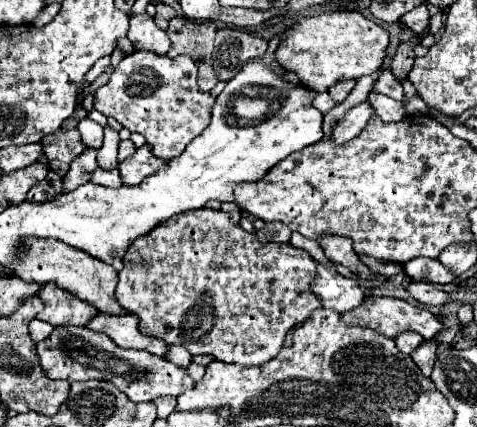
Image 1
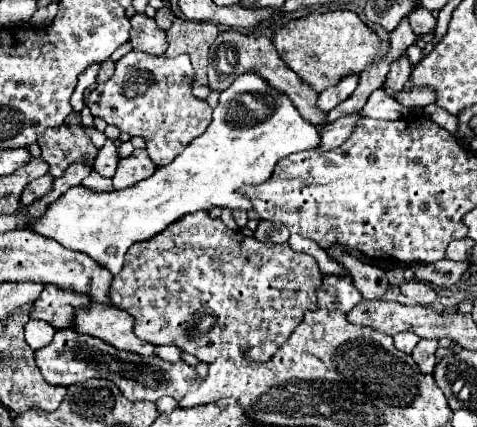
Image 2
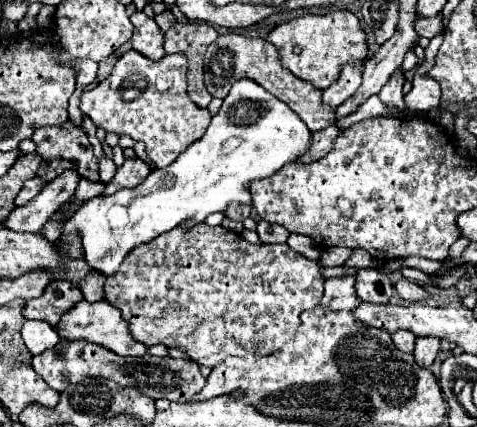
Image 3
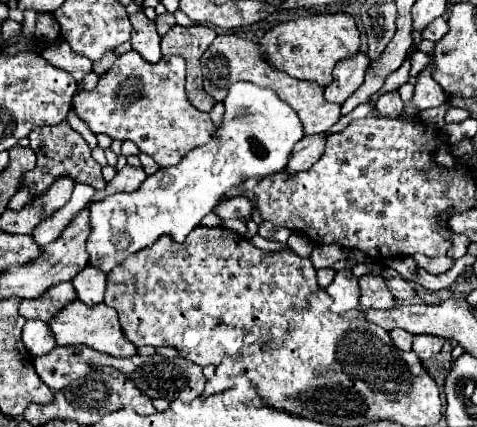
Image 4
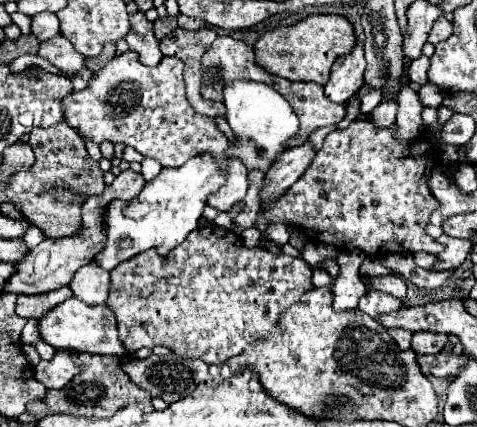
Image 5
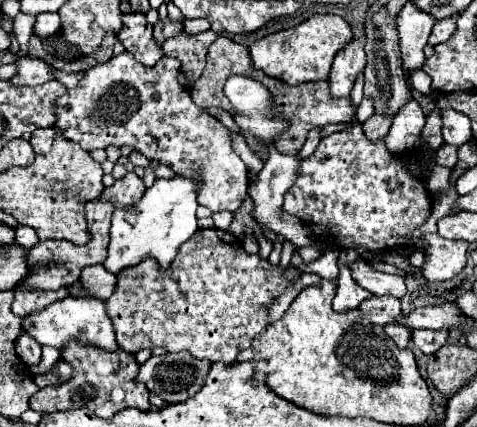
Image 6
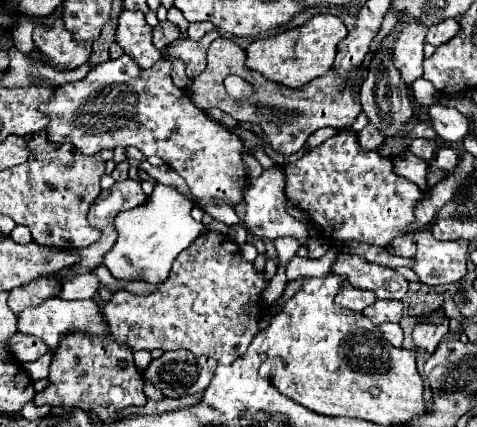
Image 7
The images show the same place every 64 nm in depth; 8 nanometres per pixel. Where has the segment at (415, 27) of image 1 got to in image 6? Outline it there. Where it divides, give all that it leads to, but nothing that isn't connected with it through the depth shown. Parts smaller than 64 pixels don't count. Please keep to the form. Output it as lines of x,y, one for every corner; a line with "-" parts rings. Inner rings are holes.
444,18
444,20
438,20
432,28
432,34
430,34
430,40
428,44
436,46
436,44
442,44
446,42
452,34
456,32
456,22
452,18

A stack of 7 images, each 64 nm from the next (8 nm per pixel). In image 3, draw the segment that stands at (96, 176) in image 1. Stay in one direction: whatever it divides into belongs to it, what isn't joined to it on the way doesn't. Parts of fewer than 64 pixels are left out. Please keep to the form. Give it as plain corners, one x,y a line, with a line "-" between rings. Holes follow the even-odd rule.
80,180
78,182
78,188
76,188
76,192
74,192
74,204
84,204
86,200
90,200
90,198
94,198
94,196
100,196
102,194
102,190
104,190
104,182
100,182
100,184
92,184
90,180

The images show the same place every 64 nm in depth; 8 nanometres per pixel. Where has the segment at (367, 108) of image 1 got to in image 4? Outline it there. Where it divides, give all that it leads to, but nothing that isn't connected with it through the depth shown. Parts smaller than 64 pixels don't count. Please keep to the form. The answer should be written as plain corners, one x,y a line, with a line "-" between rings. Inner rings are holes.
316,134
316,136
304,136
296,148
292,148
292,156
288,164
284,166
284,172
288,176
294,176
298,172
308,170
316,160
320,160
326,144
326,134

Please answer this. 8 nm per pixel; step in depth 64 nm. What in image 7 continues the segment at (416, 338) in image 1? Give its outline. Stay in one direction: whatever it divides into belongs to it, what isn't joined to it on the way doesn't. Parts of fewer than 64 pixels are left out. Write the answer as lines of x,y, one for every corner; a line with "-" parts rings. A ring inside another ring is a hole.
386,322
386,324
380,324
378,330
382,332
382,336
384,336
394,348
400,348
400,346
402,346
402,338
404,338
404,334
402,334
400,324
390,324
390,322

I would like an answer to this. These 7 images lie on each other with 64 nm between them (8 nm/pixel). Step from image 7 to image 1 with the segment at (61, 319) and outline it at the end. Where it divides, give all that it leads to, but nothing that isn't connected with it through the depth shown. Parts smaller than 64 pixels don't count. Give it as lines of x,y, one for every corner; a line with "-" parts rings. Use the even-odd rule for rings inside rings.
98,312
86,324
86,328
106,334
120,348
146,350
156,356
164,356
166,348
168,348
168,344
164,344
164,340
152,340
150,336
140,336
140,330
136,328
136,316
132,316
132,314
114,316
114,314

